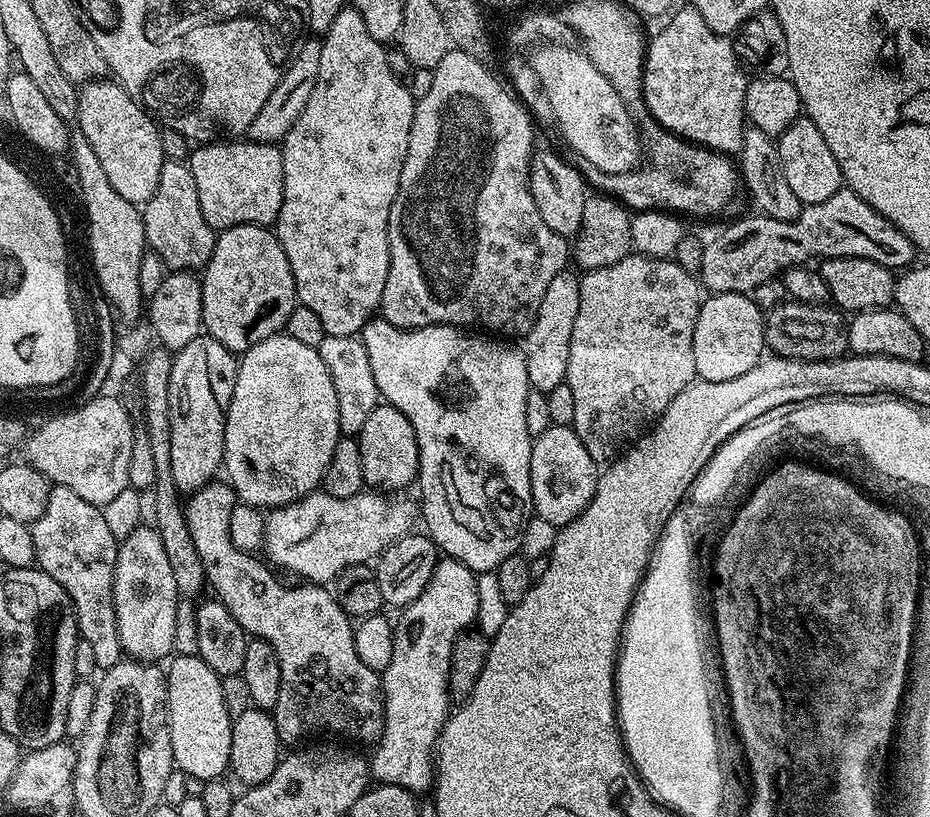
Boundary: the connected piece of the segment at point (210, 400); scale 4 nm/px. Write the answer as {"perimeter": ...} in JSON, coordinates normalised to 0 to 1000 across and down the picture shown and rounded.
{"perimeter":[[[223,409],[209,414],[209,419],[196,424],[185,436],[182,468],[183,562],[187,595],[195,605],[205,605],[227,592],[238,576],[241,523],[247,487],[254,483],[255,444],[255,437],[246,426]]]}

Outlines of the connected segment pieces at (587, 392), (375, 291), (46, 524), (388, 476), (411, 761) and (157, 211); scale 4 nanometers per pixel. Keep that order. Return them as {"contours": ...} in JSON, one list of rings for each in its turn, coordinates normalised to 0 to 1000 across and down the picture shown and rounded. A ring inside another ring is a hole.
{"contours":[[[[677,311],[673,316],[669,316],[669,321],[660,321],[660,326],[647,326],[643,330],[631,330],[624,338],[624,359],[622,360],[622,389],[617,389],[617,409],[613,409],[613,438],[609,443],[608,466],[613,472],[613,479],[617,481],[617,512],[614,517],[614,523],[622,531],[622,536],[626,541],[626,546],[630,546],[630,556],[634,556],[634,561],[641,563],[642,569],[649,570],[668,557],[681,541],[688,537],[706,514],[710,508],[716,502],[716,497],[720,497],[720,492],[725,492],[725,487],[729,482],[733,482],[733,477],[738,477],[738,472],[742,472],[751,464],[748,458],[748,449],[746,448],[746,399],[751,394],[751,384],[753,383],[753,373],[755,371],[755,349],[745,334],[733,330],[733,326],[727,323],[726,317],[719,316],[716,318],[709,318],[702,313],[689,313],[687,311]]],[[[371,7],[359,22],[358,31],[346,44],[346,76],[342,81],[342,102],[338,105],[338,115],[333,115],[333,125],[329,125],[329,135],[325,135],[325,144],[316,149],[312,164],[308,164],[303,173],[305,187],[305,241],[301,261],[295,275],[295,283],[303,306],[308,306],[308,321],[312,321],[312,330],[316,335],[318,366],[327,372],[338,384],[342,384],[348,405],[355,410],[383,411],[391,401],[395,392],[405,386],[411,355],[415,355],[415,335],[419,330],[419,296],[417,295],[417,268],[419,252],[424,252],[424,242],[428,237],[428,223],[432,213],[432,203],[437,198],[437,184],[441,169],[441,154],[445,149],[447,122],[443,118],[443,108],[428,100],[419,86],[417,64],[408,49],[398,47],[398,37],[394,37],[394,27],[389,27],[389,17],[377,7]]],[[[61,592],[54,600],[54,610],[49,610],[45,634],[32,645],[37,654],[39,690],[75,727],[85,782],[98,787],[104,819],[122,818],[135,803],[127,781],[127,756],[123,747],[123,693],[129,668],[114,644],[109,623],[92,614],[92,610],[84,610],[75,595]]],[[[409,492],[394,519],[385,532],[387,540],[387,550],[389,551],[389,575],[391,576],[391,590],[397,599],[408,600],[413,605],[426,605],[434,597],[439,591],[448,586],[452,576],[452,557],[449,556],[449,541],[447,540],[447,528],[445,521],[441,521],[441,512],[437,512],[437,507],[432,507],[432,502],[428,502],[424,497]]],[[[481,683],[470,684],[467,703],[445,737],[441,737],[425,755],[424,802],[419,815],[411,824],[413,845],[413,896],[410,898],[398,925],[398,950],[410,960],[432,962],[437,967],[455,972],[467,960],[467,917],[472,907],[473,896],[484,875],[484,848],[482,826],[486,819],[486,792],[496,774],[512,764],[514,752],[513,701],[505,699],[497,688]]],[[[177,196],[171,214],[170,230],[154,251],[155,293],[181,330],[215,330],[228,315],[233,285],[217,267],[213,248],[213,228],[209,213],[197,196]]]]}

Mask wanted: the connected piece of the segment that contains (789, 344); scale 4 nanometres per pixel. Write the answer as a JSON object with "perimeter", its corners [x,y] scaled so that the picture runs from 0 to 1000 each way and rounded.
{"perimeter":[[[845,367],[823,388],[823,422],[831,433],[860,442],[899,441],[912,431],[911,398],[898,376]]]}

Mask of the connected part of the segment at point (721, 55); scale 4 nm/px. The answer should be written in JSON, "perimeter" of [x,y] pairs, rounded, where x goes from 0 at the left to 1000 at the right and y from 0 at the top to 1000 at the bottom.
{"perimeter":[[[728,9],[719,31],[697,49],[697,61],[692,66],[692,124],[697,141],[717,162],[733,166],[745,176],[765,181],[768,186],[795,187],[800,174],[800,121],[805,99],[787,49],[763,37],[763,32],[759,32],[759,22],[755,22],[746,9]]]}

